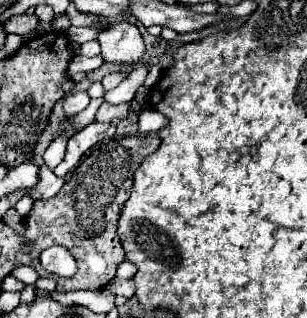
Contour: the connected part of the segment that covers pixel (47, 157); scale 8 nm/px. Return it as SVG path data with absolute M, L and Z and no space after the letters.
M66 131L66 135L62 135L62 137L54 139L54 141L50 143L50 147L46 149L46 153L44 153L44 163L46 163L50 169L54 169L54 167L62 161L64 151L66 151L66 141L68 141L68 135L72 135L72 133L74 133L74 131Z

